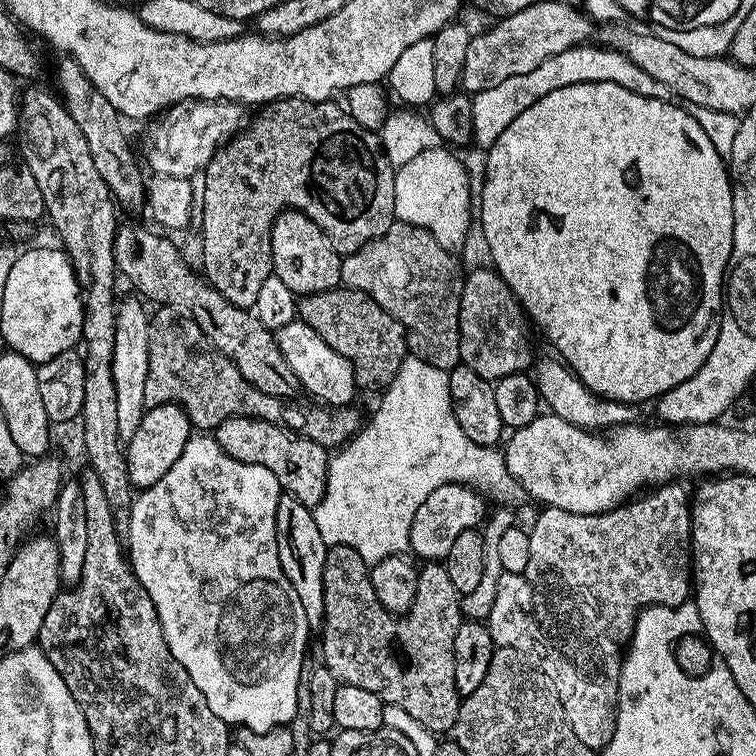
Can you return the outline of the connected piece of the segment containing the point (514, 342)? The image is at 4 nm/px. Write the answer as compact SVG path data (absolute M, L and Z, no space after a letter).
M476 268L465 275L460 303L460 362L463 367L493 382L506 378L506 374L528 372L534 364L528 328L530 321L524 309L495 268Z

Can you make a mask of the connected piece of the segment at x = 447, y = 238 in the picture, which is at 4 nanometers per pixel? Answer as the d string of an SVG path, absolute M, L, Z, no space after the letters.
M437 146L424 148L410 162L399 165L395 169L396 181L394 182L394 210L396 220L401 224L418 226L434 238L438 238L438 246L448 252L459 253L459 248L468 240L468 227L474 224L474 188L468 185L468 172L464 164L455 156L451 147Z

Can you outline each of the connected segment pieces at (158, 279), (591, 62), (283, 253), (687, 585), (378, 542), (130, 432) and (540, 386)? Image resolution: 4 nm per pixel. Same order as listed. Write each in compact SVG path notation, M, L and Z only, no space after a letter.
M121 223L117 227L115 250L119 275L132 280L133 286L137 288L133 289L145 301L153 300L153 305L171 306L177 311L188 313L194 322L198 322L202 334L206 334L210 343L226 358L230 358L234 366L238 366L238 374L242 374L250 386L262 390L262 394L295 397L301 391L301 386L286 358L282 358L282 350L278 350L273 329L262 326L260 319L249 309L227 302L203 275L196 274L186 264L174 241L156 232L139 228L136 224Z
M589 42L579 44L576 48L562 50L562 54L554 54L554 58L546 58L542 66L530 70L530 74L518 74L514 78L506 78L506 82L498 82L498 86L490 86L490 90L475 93L472 99L472 135L475 143L480 143L484 150L492 147L492 143L530 106L538 102L538 98L546 98L554 90L562 90L564 86L576 86L586 82L614 82L616 86L626 86L632 94L642 94L646 98L671 101L673 99L670 86L657 82L636 66L628 56L622 55L614 48L597 46Z
M285 210L272 223L272 275L280 278L295 297L313 296L337 287L341 259L327 234L306 213Z
M673 482L671 484L659 485L655 490L633 498L616 508L611 508L602 514L574 514L566 510L545 507L544 512L528 532L530 538L530 562L526 562L524 572L504 572L500 577L498 586L498 598L494 598L494 607L486 621L492 643L496 648L513 648L521 652L529 661L535 662L546 675L552 679L552 685L558 690L558 698L564 707L566 718L578 734L581 742L586 746L602 750L610 742L616 725L616 699L618 698L618 682L624 654L632 639L632 629L636 622L636 613L650 604L665 604L673 608L685 603L689 599L694 588L694 577L692 574L692 505L690 503L690 492L683 488L683 483Z
M405 355L402 366L398 366L398 374L383 389L381 396L384 397L372 421L369 424L367 421L329 459L324 496L314 510L318 534L322 534L324 544L350 546L363 558L365 564L371 566L387 556L399 556L409 551L410 522L418 506L422 506L422 502L426 502L426 498L430 498L438 486L467 484L489 501L497 500L500 506L512 506L515 500L525 499L524 489L516 483L504 465L503 451L470 442L462 426L458 426L458 418L454 418L450 402L448 373L438 370L438 366L430 366L430 362L422 362L422 358Z
M131 294L119 301L116 306L116 333L114 334L114 358L112 377L114 395L118 405L118 434L121 441L134 438L138 422L142 422L146 411L146 374L150 370L150 312L139 295Z
M540 357L535 361L533 375L540 399L545 407L563 421L570 422L579 428L588 431L600 432L611 430L624 424L635 423L638 419L639 409L627 401L607 400L602 396L596 396L578 379L574 372L562 360L557 357Z

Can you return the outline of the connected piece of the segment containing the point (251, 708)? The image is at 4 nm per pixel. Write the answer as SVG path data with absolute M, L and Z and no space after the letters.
M193 434L186 442L178 462L166 470L166 474L154 486L143 489L132 501L130 514L130 530L126 537L126 555L132 565L132 572L142 582L146 594L150 594L150 602L154 602L154 610L158 610L158 622L162 626L162 634L166 638L166 646L170 646L170 654L184 667L186 674L202 690L206 698L206 706L218 714L224 723L236 728L248 728L251 732L265 732L271 728L288 726L294 718L297 705L299 671L306 663L304 651L308 648L310 629L306 622L306 614L302 610L302 601L294 586L290 586L290 578L286 578L286 570L282 570L282 562L278 562L278 538L276 537L276 515L282 489L278 478L266 470L266 466L254 466L250 462L238 462L238 458L230 458L222 446L218 446L215 435Z

